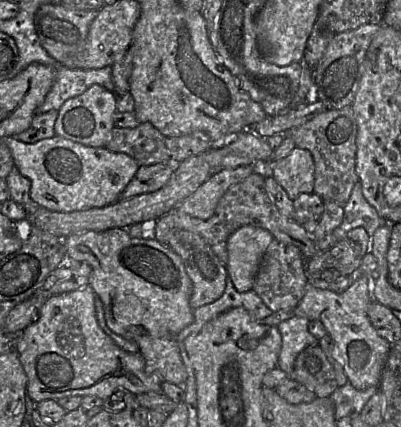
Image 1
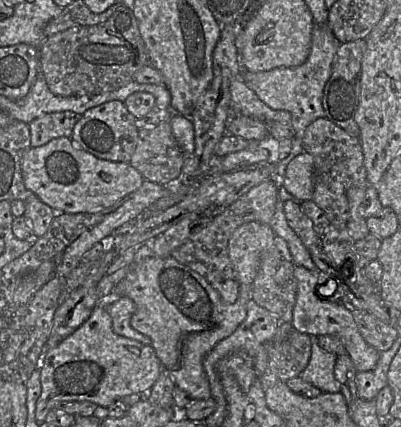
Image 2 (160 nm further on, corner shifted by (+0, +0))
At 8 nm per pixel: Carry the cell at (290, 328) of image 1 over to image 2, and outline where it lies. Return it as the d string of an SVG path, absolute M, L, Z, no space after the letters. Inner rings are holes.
M310 336L310 360L299 377L320 389L322 393L341 393L341 384L334 376L337 356L323 350L318 345L317 339L317 336Z

